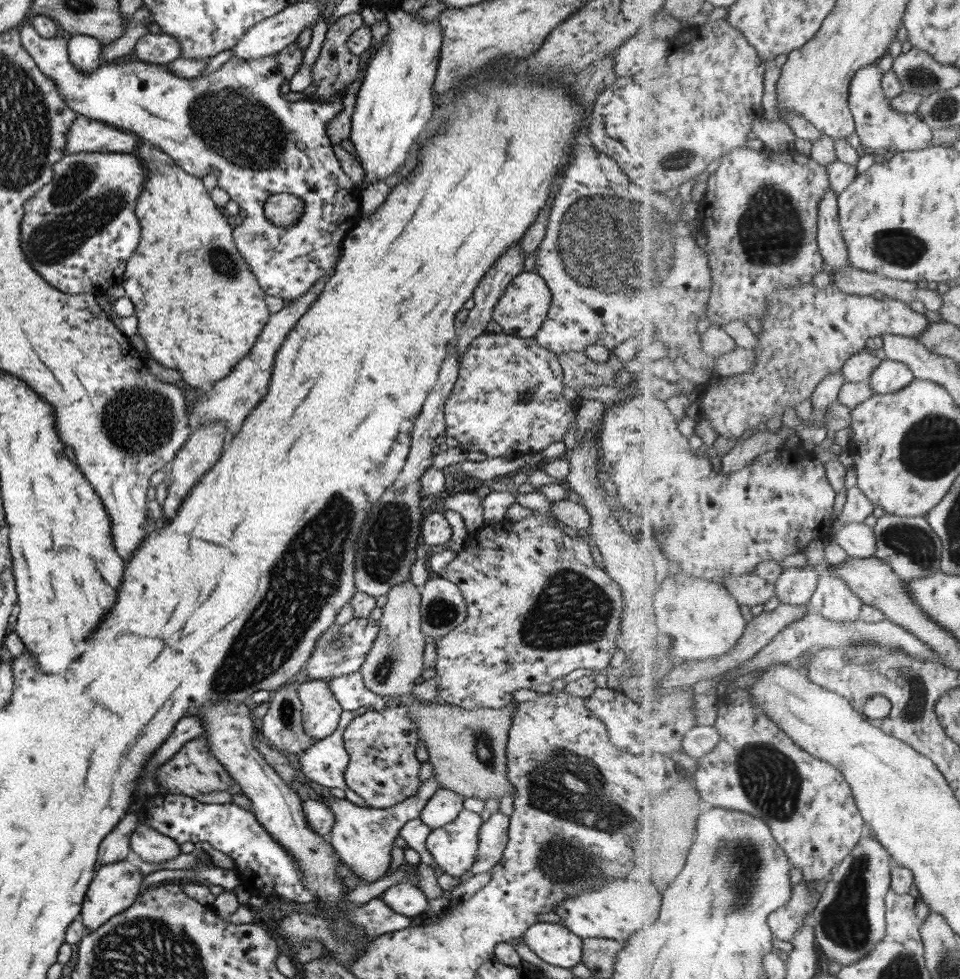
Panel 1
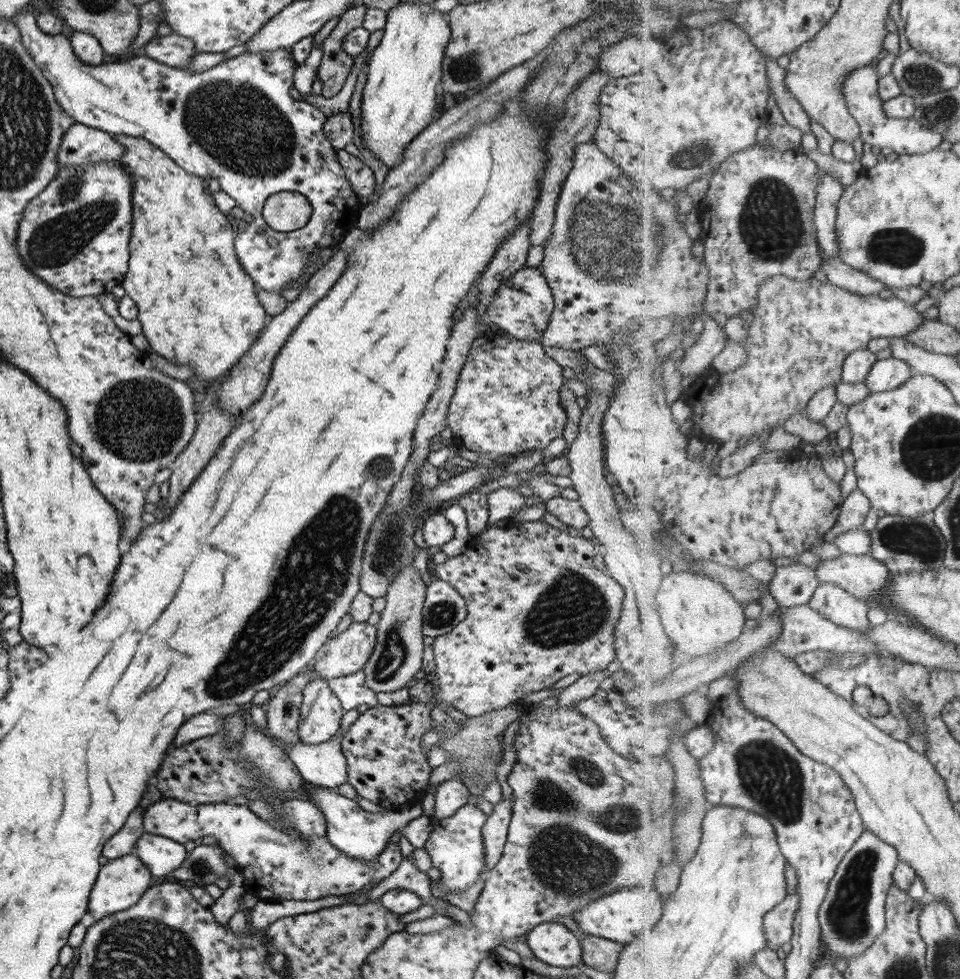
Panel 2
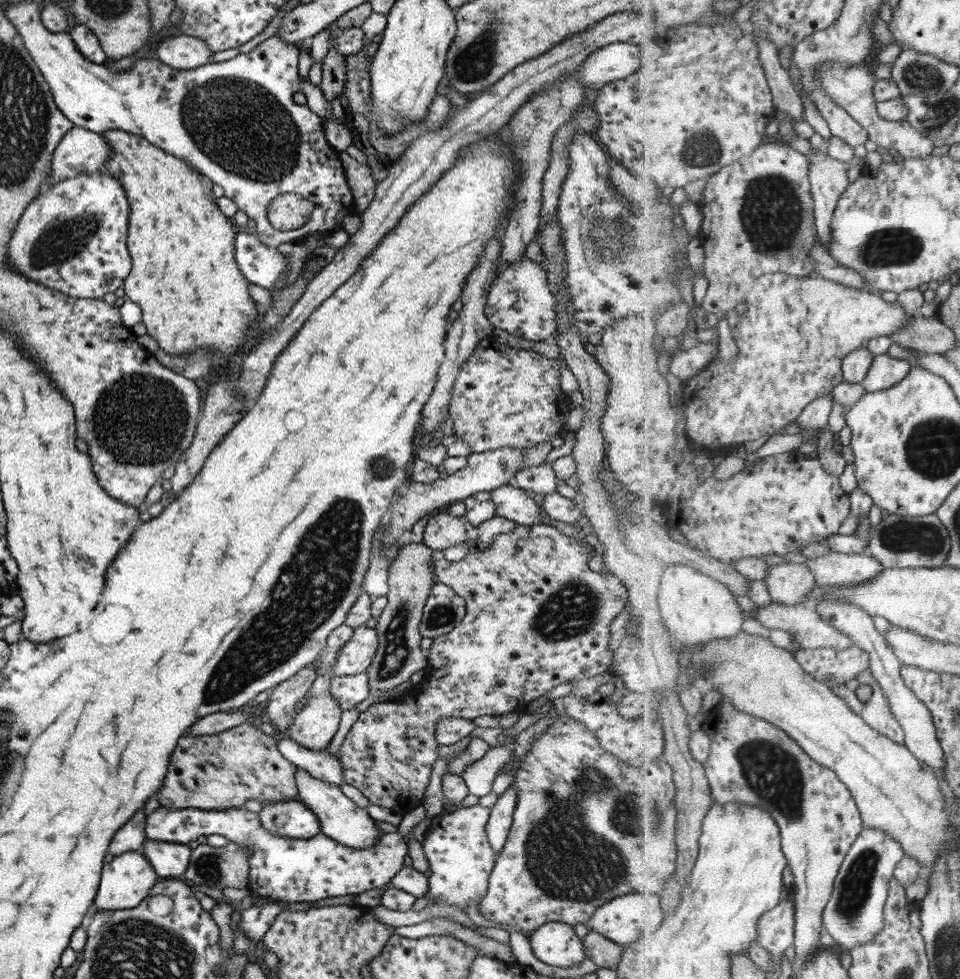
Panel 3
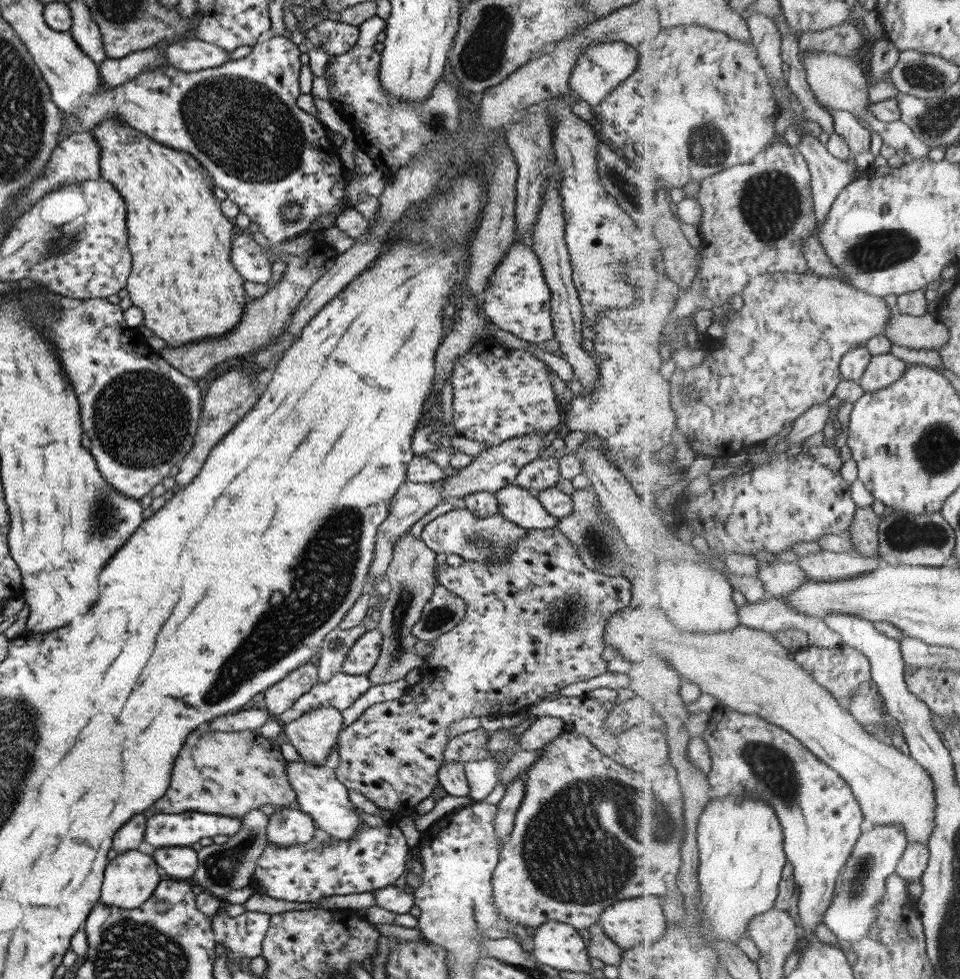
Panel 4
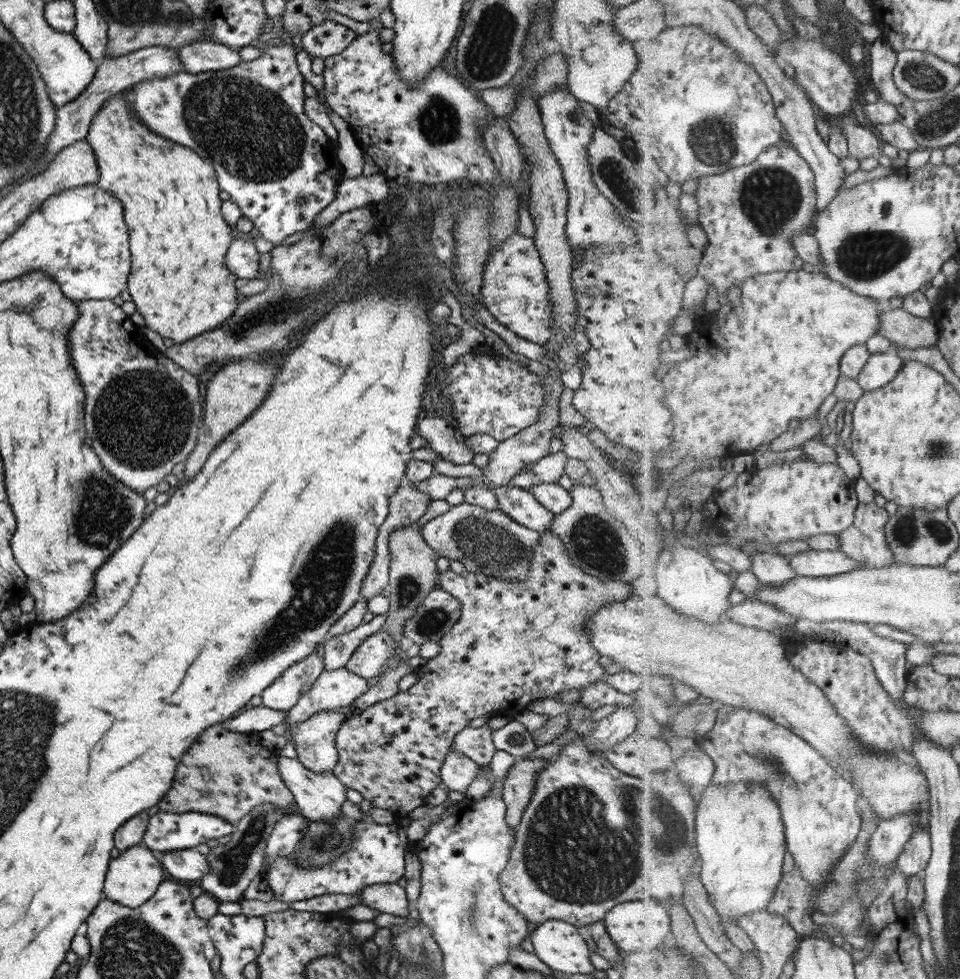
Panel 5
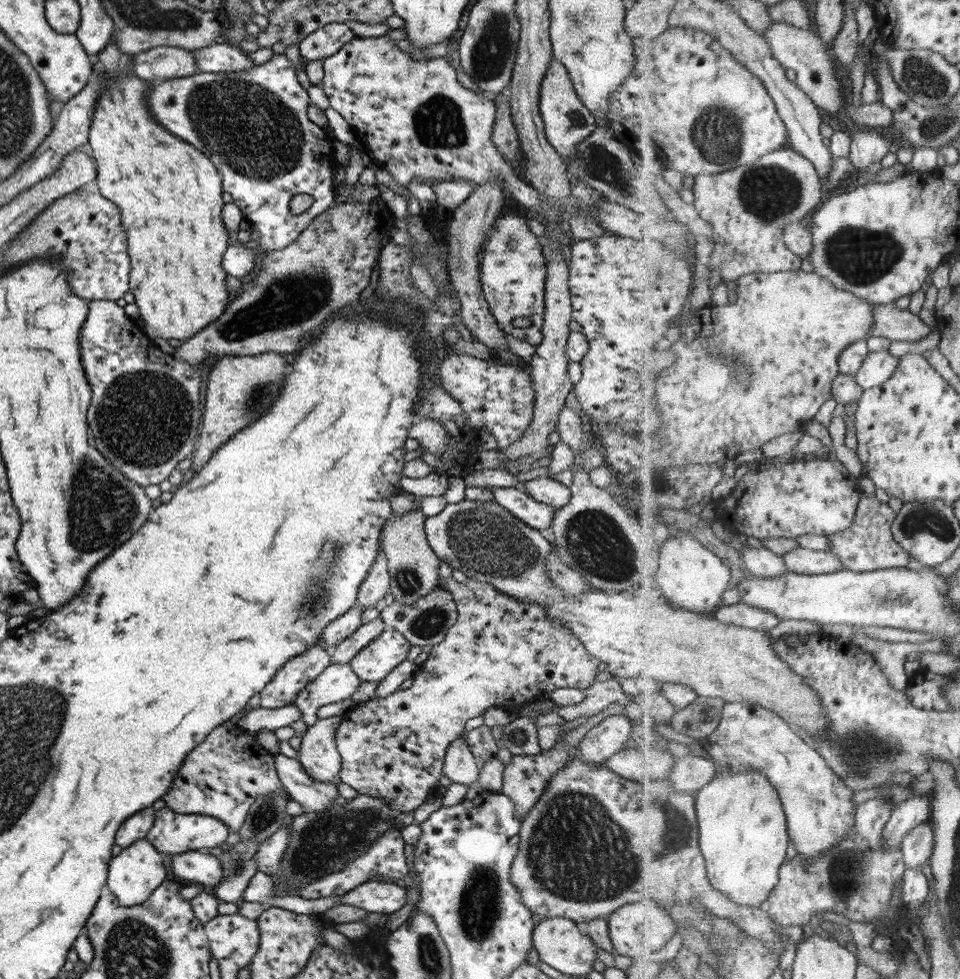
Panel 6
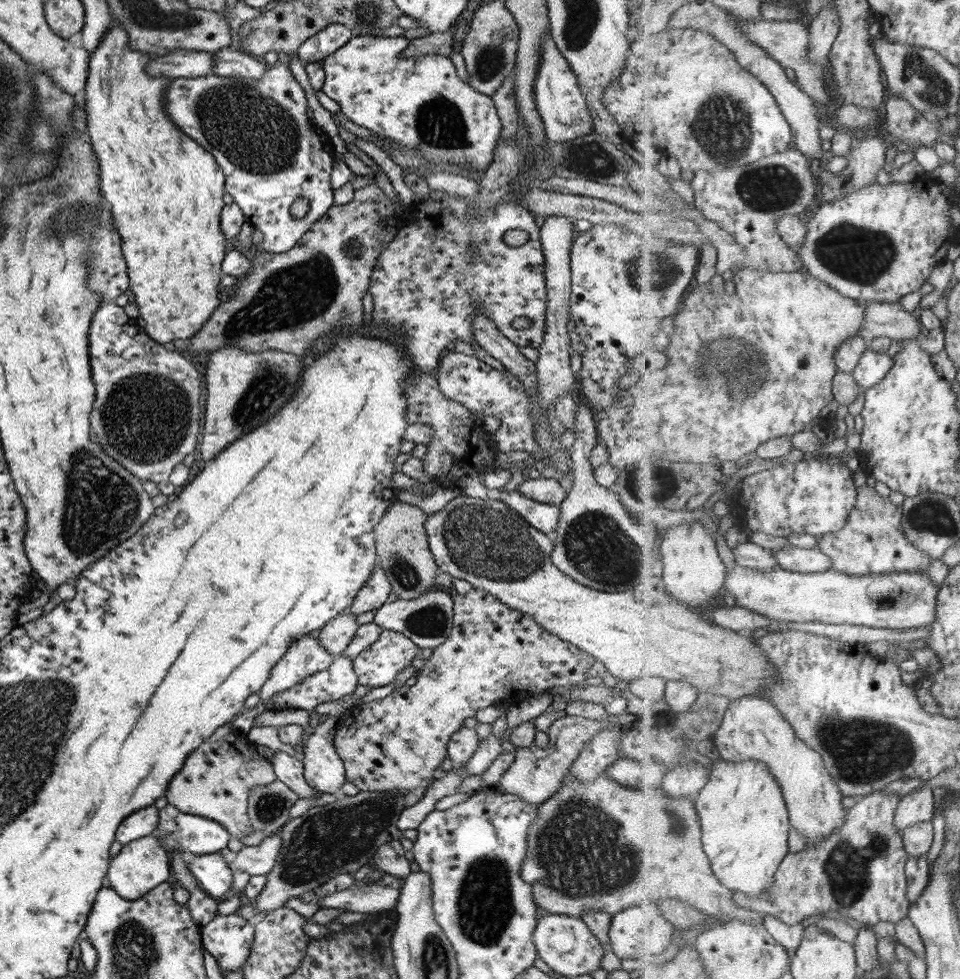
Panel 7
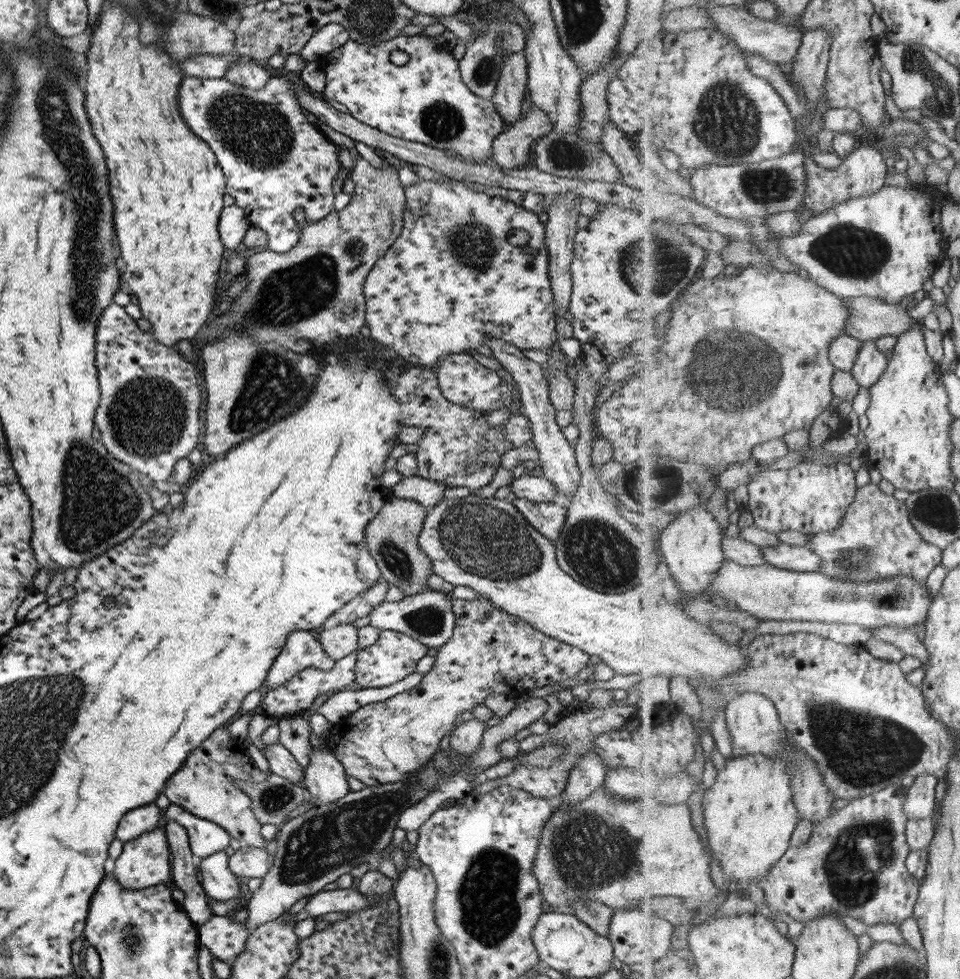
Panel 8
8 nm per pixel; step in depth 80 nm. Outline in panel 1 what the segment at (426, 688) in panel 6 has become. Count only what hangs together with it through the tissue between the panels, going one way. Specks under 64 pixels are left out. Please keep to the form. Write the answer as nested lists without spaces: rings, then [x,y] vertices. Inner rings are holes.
[[[531,510],[528,517],[520,519],[519,522],[509,522],[503,530],[499,532],[499,538],[493,538],[493,524],[483,526],[479,529],[479,570],[477,570],[477,530],[466,534],[462,549],[449,561],[449,564],[436,576],[452,582],[460,590],[461,596],[466,604],[466,618],[445,636],[435,639],[434,648],[436,652],[435,681],[437,684],[436,694],[440,701],[459,708],[489,708],[496,709],[513,702],[513,692],[519,688],[533,688],[536,684],[547,684],[555,678],[562,678],[569,674],[571,670],[585,668],[592,670],[596,674],[612,662],[618,662],[618,626],[622,611],[622,594],[618,584],[602,569],[596,554],[590,551],[590,542],[585,536],[572,539],[563,534],[555,521],[552,521],[550,511],[543,515]],[[395,705],[381,710],[371,709],[358,712],[343,730],[341,740],[344,750],[349,755],[349,762],[343,773],[345,784],[349,790],[364,800],[367,807],[390,808],[417,793],[420,785],[419,769],[421,768],[421,762],[415,758],[418,744],[417,732],[405,707]]]

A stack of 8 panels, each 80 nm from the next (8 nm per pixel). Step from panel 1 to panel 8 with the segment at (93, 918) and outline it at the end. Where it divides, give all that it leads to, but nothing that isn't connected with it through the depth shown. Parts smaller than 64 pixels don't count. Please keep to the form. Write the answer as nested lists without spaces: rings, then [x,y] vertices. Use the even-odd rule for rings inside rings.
[[[162,824],[122,843],[112,874],[124,889],[142,889],[162,883],[170,874],[170,852]]]

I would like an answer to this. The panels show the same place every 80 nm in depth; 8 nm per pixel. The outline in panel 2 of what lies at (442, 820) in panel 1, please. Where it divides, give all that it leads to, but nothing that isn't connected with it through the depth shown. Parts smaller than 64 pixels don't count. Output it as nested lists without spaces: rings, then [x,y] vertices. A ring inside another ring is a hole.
[[[457,779],[440,782],[435,789],[433,814],[429,816],[433,824],[452,815],[468,802],[468,788]]]

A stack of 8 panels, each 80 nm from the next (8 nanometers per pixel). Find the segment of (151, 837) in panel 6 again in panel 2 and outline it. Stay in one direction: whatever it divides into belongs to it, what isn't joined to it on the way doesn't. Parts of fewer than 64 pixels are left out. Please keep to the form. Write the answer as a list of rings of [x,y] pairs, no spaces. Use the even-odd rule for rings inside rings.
[[[161,798],[144,811],[142,829],[179,844],[202,836],[214,836],[218,842],[215,846],[233,858],[237,870],[244,876],[245,891],[251,891],[259,900],[312,901],[351,894],[365,888],[370,881],[387,878],[403,859],[398,845],[391,839],[371,864],[365,864],[338,851],[325,835],[313,835],[309,843],[300,841],[268,825],[245,805],[234,803],[194,805]]]

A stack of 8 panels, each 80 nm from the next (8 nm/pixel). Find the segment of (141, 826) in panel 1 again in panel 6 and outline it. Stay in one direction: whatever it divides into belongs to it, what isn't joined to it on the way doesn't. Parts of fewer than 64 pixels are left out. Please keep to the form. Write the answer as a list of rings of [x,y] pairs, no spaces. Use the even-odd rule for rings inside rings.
[[[189,850],[173,854],[170,859],[173,875],[183,880],[199,882],[204,890],[209,891],[221,880],[219,859],[211,854],[202,854]]]

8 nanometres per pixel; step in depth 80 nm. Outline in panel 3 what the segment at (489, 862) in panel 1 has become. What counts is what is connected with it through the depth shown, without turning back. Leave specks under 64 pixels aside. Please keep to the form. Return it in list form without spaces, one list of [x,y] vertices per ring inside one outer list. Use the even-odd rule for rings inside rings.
[[[507,787],[489,809],[489,816],[484,828],[490,847],[495,855],[501,850],[512,823],[512,812],[515,809],[515,791]]]

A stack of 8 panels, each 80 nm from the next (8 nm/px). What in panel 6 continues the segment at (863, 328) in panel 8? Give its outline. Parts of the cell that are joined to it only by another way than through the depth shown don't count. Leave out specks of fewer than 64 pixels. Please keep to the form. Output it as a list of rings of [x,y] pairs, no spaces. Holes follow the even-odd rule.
[[[895,303],[891,306],[876,305],[875,306],[875,324],[869,332],[869,338],[873,336],[890,338],[892,341],[905,341],[905,342],[917,342],[921,338],[925,338],[927,334],[931,334],[933,327],[929,327],[925,321],[923,321],[919,315],[912,314],[910,310],[900,310]]]

